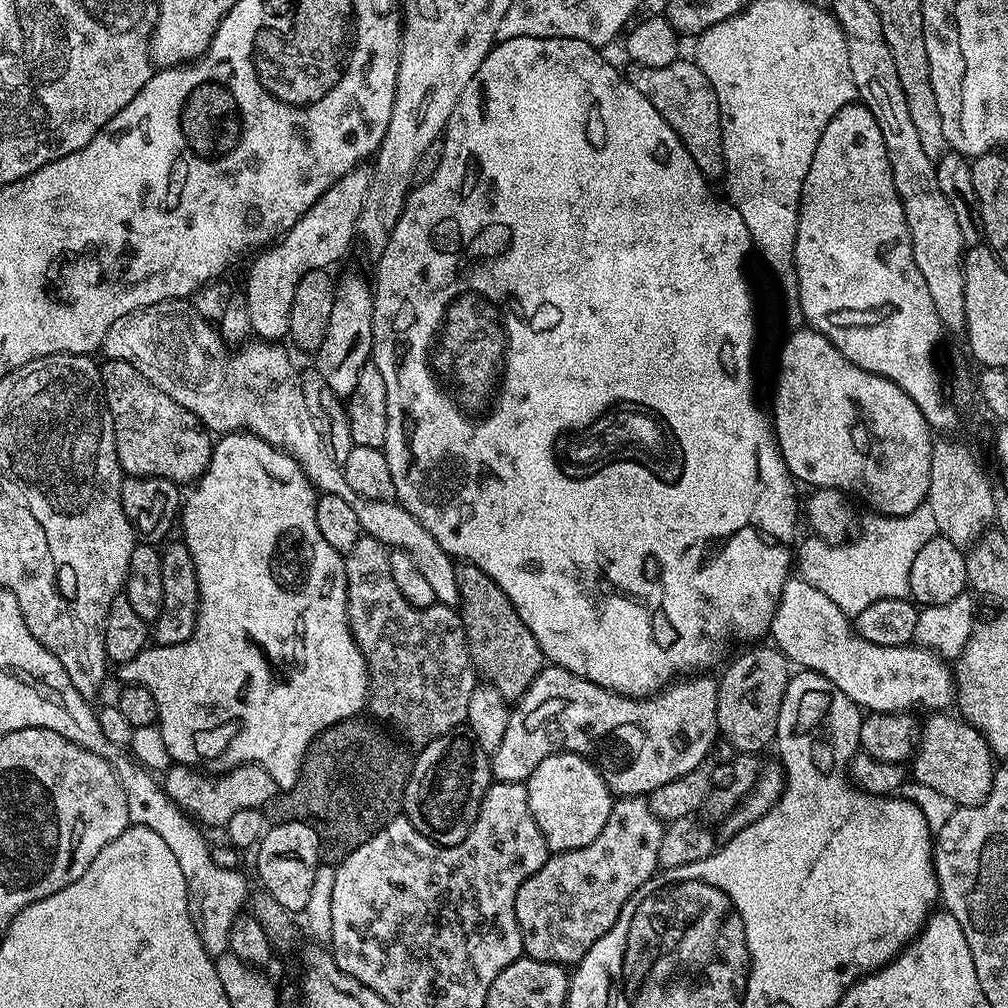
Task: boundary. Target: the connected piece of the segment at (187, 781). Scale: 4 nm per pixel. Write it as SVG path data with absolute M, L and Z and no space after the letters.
M242 764L231 770L225 771L221 780L207 780L199 776L196 770L176 770L166 780L166 791L181 809L193 812L195 819L201 825L220 824L226 826L238 810L250 810L251 808L263 809L278 795L278 789L274 778L258 764Z

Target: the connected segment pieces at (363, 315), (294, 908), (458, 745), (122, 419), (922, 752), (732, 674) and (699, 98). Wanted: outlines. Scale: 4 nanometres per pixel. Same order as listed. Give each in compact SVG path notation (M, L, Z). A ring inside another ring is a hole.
M352 276L344 281L341 279L326 338L322 338L322 346L314 354L314 371L326 378L326 386L330 386L332 393L341 402L347 401L354 394L362 366L366 366L372 359L372 298L373 293L369 287L367 290L364 286L362 277Z
M285 820L283 824L272 824L268 833L260 839L258 847L255 849L256 855L256 872L260 875L263 891L274 898L274 902L278 902L278 906L282 906L284 911L289 914L303 913L304 908L310 902L310 890L314 886L314 874L322 863L322 845L316 831L308 824L304 824L300 820Z
M460 730L449 732L446 738L428 748L416 767L408 788L410 823L425 838L444 848L462 843L478 818L482 798L493 780L489 753L483 752L471 735Z
M105 359L103 363L99 365L100 390L112 421L121 469L129 476L166 478L177 486L199 480L208 469L214 447L213 437L199 418L174 398L162 394L130 362Z
M942 714L929 715L932 717L925 724L923 721L922 727L919 729L918 743L915 745L914 755L911 757L911 760L913 759L912 772L910 768L911 779L915 783L924 784L930 790L938 790L938 794L950 798L953 805L981 804L986 798L986 794L990 794L994 771L994 764L988 761L988 756L990 757L988 743L985 742L983 736L971 724L963 722L961 719L958 721L950 716L938 715Z
M752 646L749 652L744 652L740 657L737 658L736 661L733 662L732 665L729 666L728 669L724 672L724 677L719 677L717 686L716 686L716 726L721 737L724 736L729 740L730 743L736 747L735 751L740 754L760 754L763 753L763 748L773 743L776 739L776 727L778 726L778 710L782 706L782 694L786 690L786 686L788 685L790 679L790 671L788 672L788 668L790 669L790 661L780 653L780 649L775 646L767 646L768 648L756 648L760 646Z
M687 58L676 60L670 66L651 68L632 64L629 69L626 72L629 82L647 98L654 110L658 110L658 114L662 114L662 118L666 118L674 134L678 134L682 146L686 146L690 158L694 158L694 166L698 166L709 181L719 181L724 175L722 126L718 98L706 74L702 74L698 65Z

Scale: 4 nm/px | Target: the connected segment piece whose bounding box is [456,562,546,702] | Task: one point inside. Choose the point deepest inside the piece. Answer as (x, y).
(500, 645)

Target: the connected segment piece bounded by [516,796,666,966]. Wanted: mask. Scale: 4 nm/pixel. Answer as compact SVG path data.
M621 796L613 803L610 818L606 818L606 826L602 826L602 834L598 834L590 846L549 855L542 870L530 874L530 878L518 886L516 921L522 934L524 956L551 964L579 964L590 946L594 946L594 942L614 926L620 911L629 907L633 894L656 875L665 829L665 821L659 820L654 810L650 810L644 796Z

